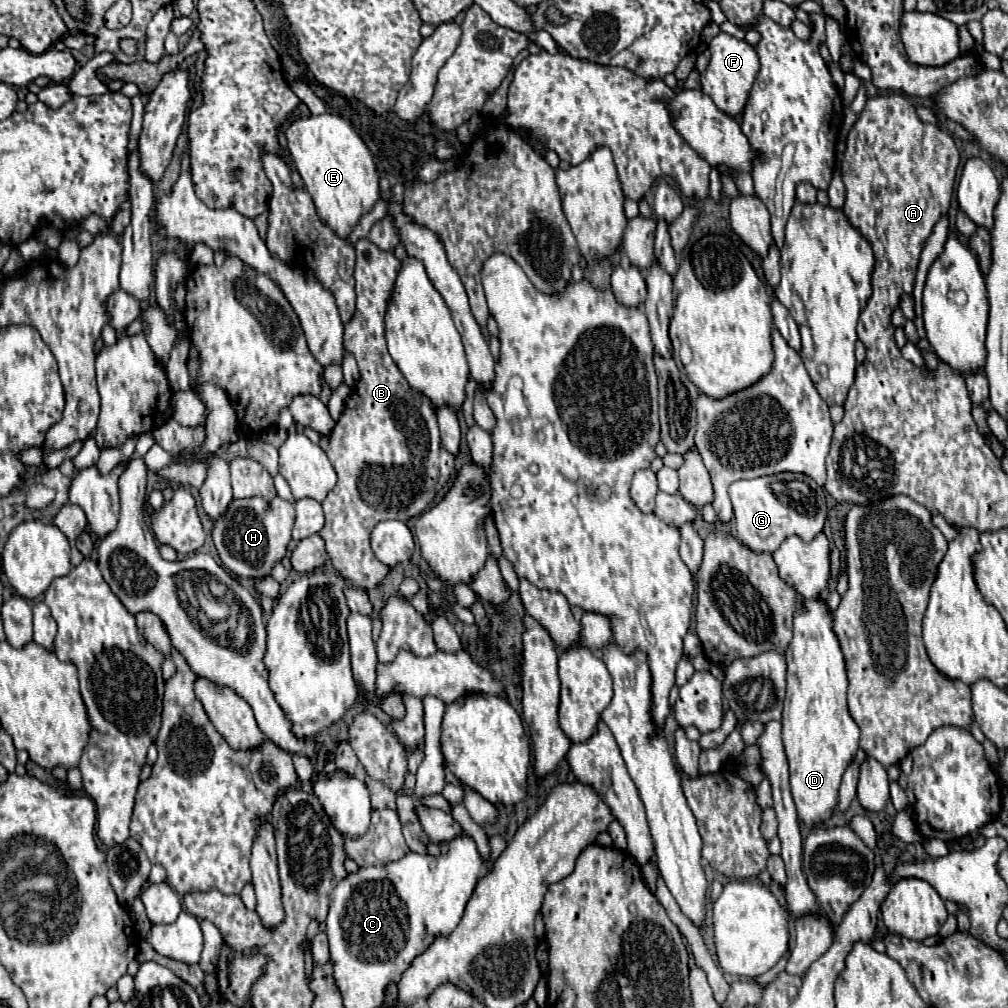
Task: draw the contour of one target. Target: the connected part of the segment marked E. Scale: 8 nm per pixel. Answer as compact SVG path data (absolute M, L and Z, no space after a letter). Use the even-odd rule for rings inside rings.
M334 114L290 118L284 128L284 134L294 166L302 176L304 188L316 204L320 220L330 226L340 238L348 238L350 228L380 198L376 164L364 140L350 126L350 122Z

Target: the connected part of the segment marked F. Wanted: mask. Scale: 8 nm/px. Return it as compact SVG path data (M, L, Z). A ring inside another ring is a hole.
M720 32L718 36L714 36L712 42L708 44L708 50L710 50L710 64L702 74L702 92L708 94L724 114L738 116L744 110L748 92L760 70L758 54L752 50L748 42L736 40L726 32Z

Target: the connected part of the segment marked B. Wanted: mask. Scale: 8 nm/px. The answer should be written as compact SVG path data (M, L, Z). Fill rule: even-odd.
M362 238L354 244L356 248L356 312L350 322L344 326L344 350L354 354L360 370L360 378L356 382L356 390L350 396L342 420L336 422L330 434L328 458L334 464L338 474L336 486L328 492L322 502L324 508L324 528L320 530L320 538L326 544L326 552L334 564L334 568L350 580L354 586L364 590L374 590L382 584L382 580L390 574L390 566L382 564L370 548L370 534L374 526L382 520L410 520L428 508L434 494L444 488L452 470L454 456L440 446L440 432L436 422L436 410L428 396L410 388L398 366L392 362L386 350L384 338L384 322L382 314L386 314L386 298L390 298L390 282L394 282L394 274L398 274L398 258L392 252L384 252L374 246L368 238Z

